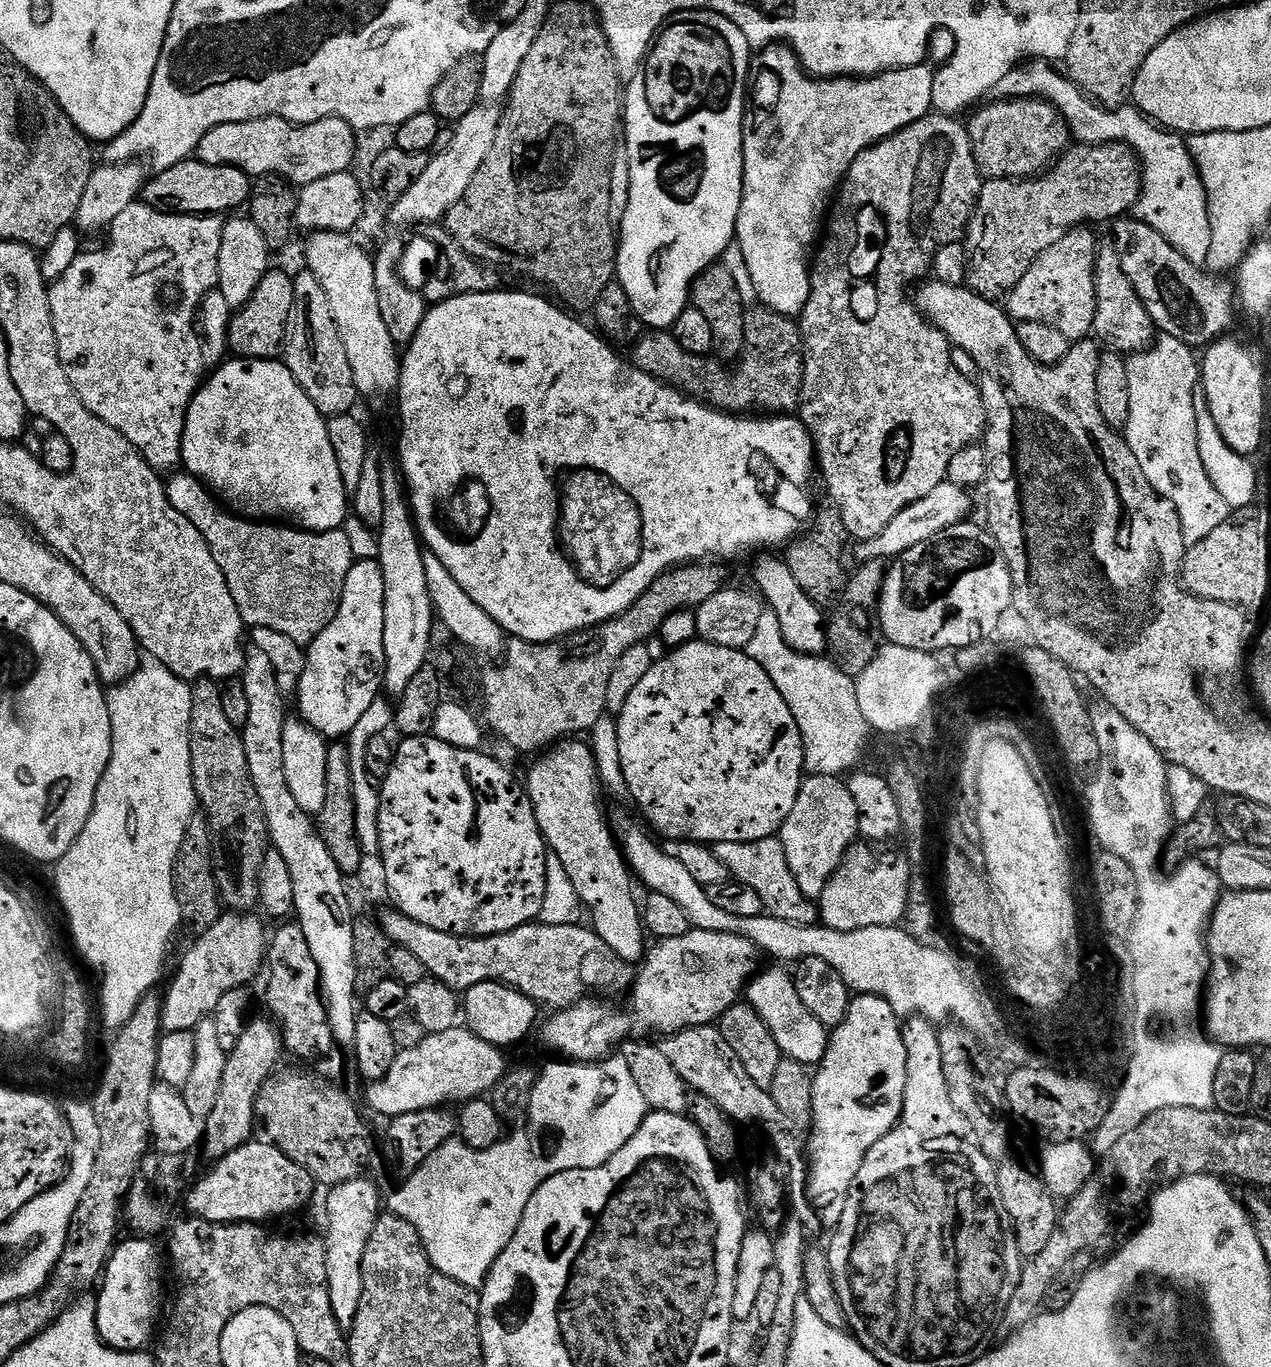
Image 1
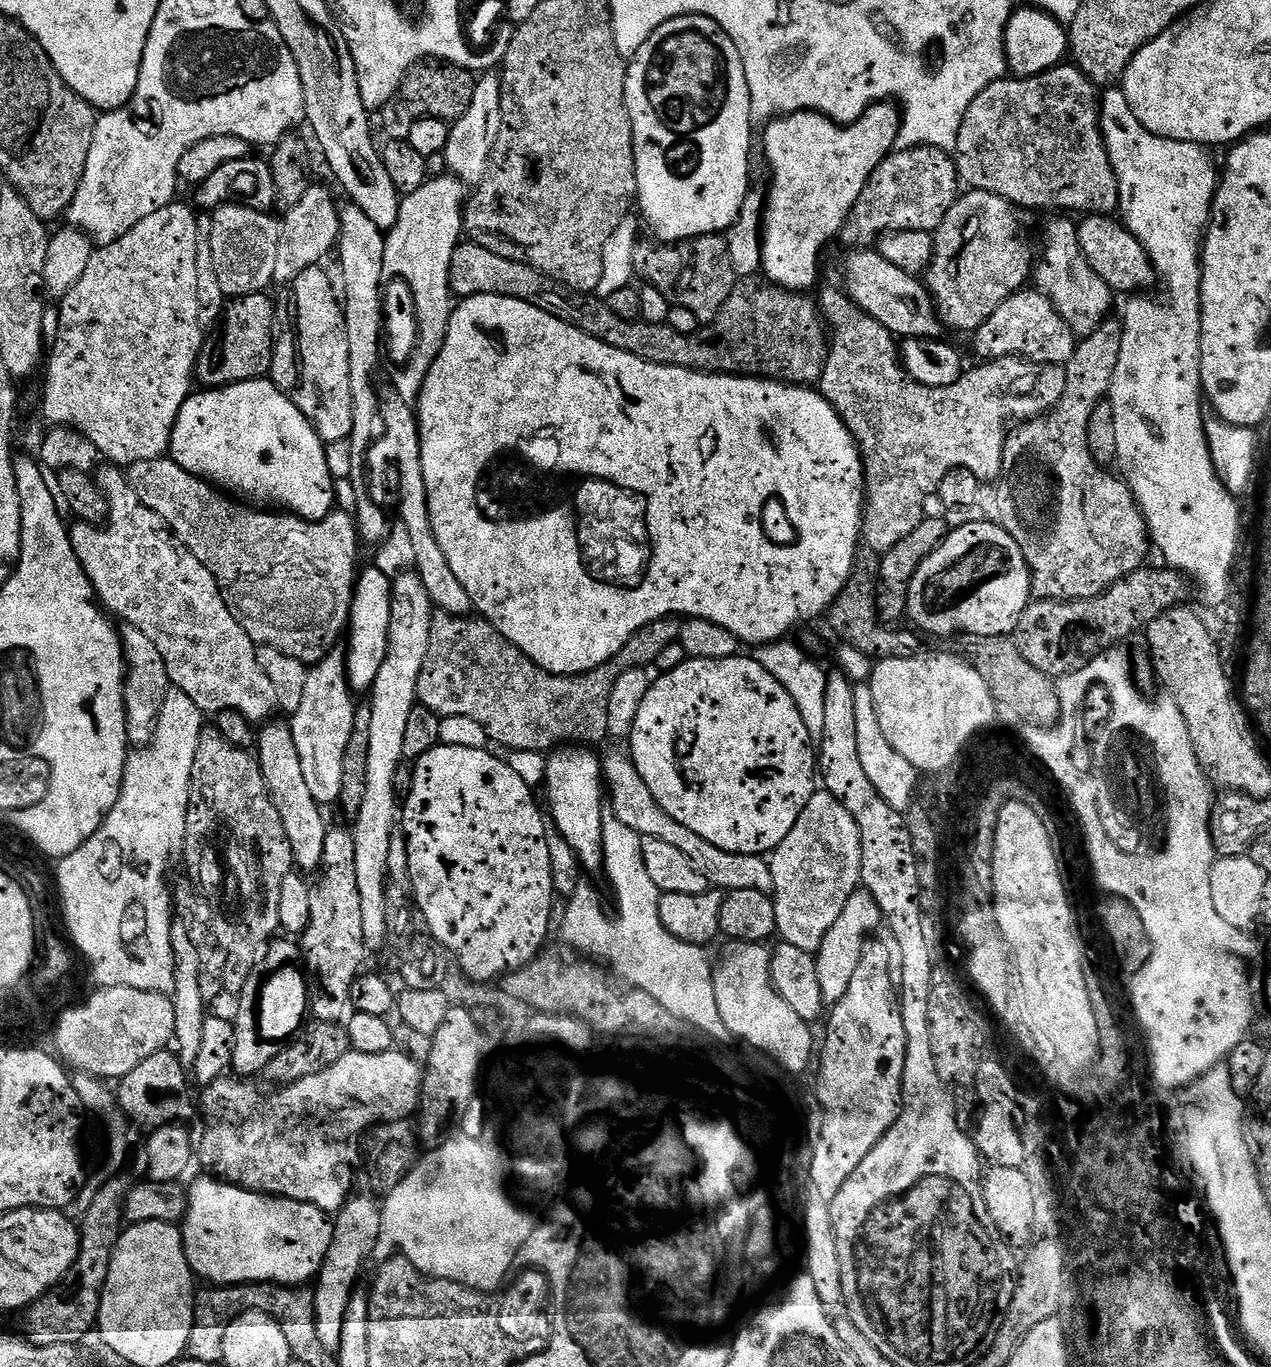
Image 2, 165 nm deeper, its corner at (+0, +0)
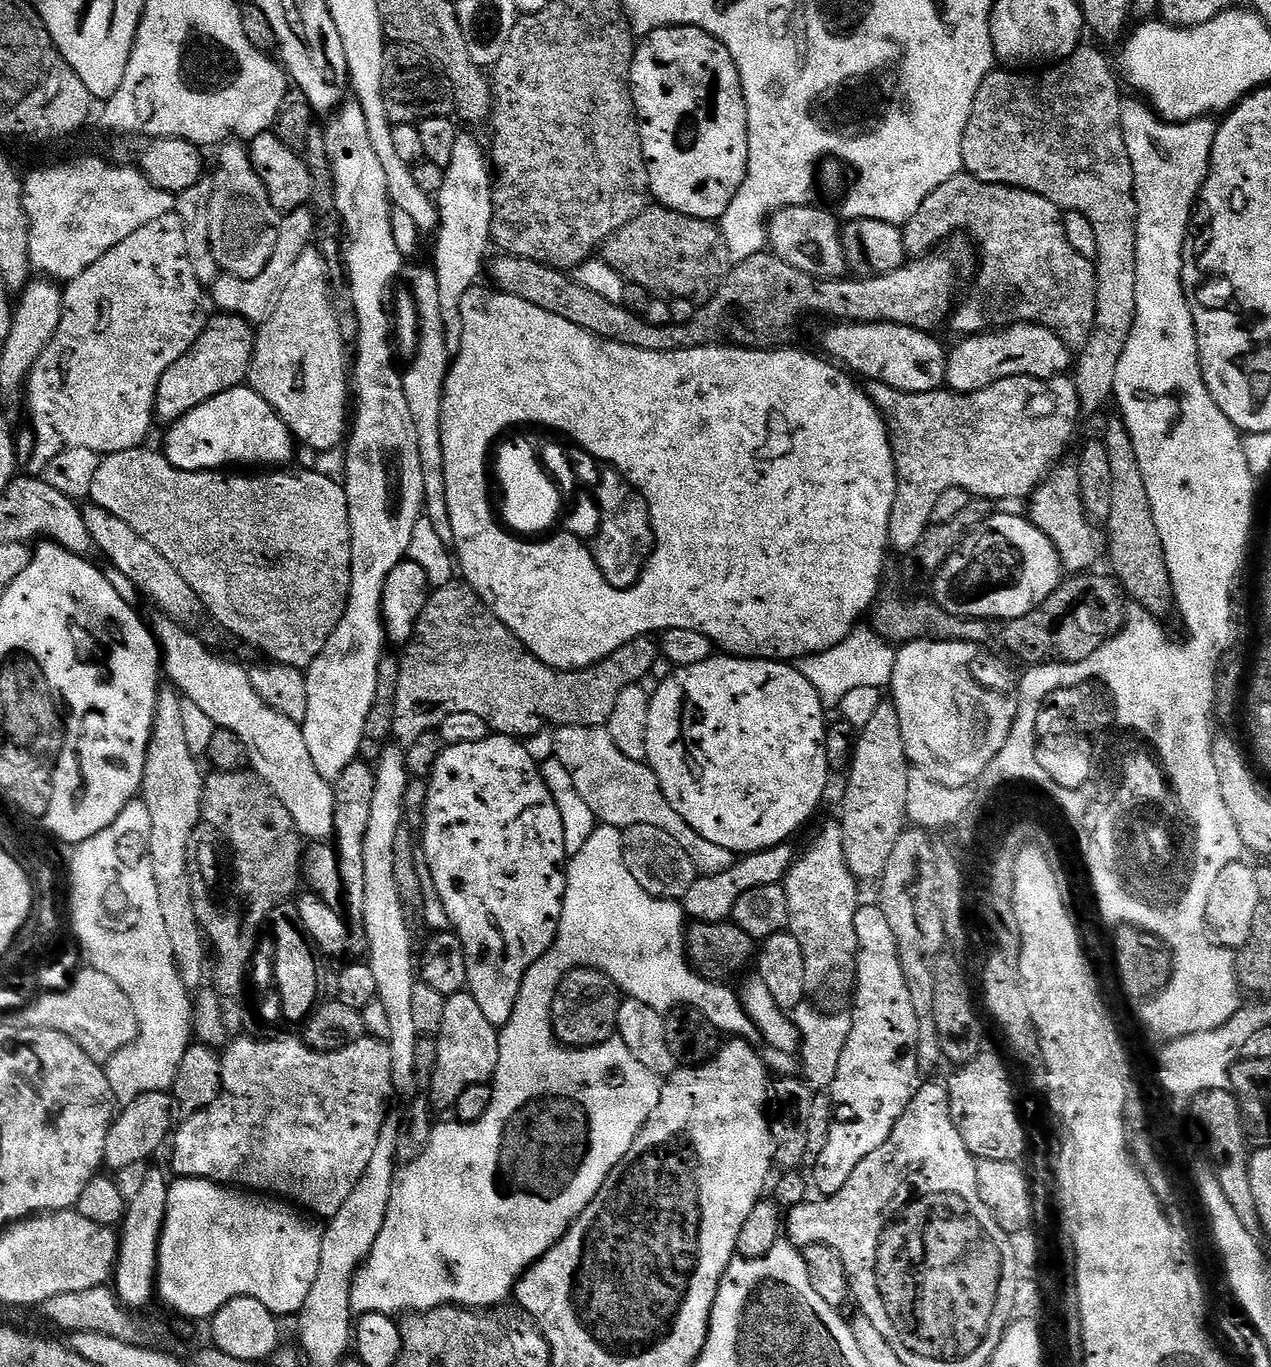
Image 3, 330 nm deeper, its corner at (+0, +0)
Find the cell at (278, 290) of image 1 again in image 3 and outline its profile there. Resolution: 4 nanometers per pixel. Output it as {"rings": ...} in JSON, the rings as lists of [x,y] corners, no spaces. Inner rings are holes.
{"rings":[[[216,314],[213,320],[211,317],[192,349],[162,374],[156,391],[155,419],[159,423],[161,420],[164,426],[171,426],[190,410],[202,406],[202,402],[210,402],[210,398],[226,394],[226,390],[241,387],[247,381],[255,349],[256,332],[247,320],[227,314]]]}

